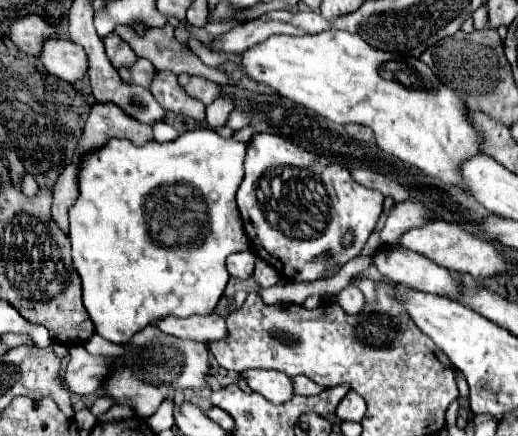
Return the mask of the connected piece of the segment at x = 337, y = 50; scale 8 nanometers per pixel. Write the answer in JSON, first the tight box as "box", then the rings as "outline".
{"box":[240,29,484,193],"outline":[[[326,29],[316,35],[300,37],[272,35],[260,45],[244,51],[240,69],[254,81],[270,85],[282,97],[288,97],[294,103],[308,107],[334,123],[356,123],[370,127],[374,131],[376,145],[384,153],[400,159],[406,165],[420,169],[426,175],[444,179],[444,183],[468,193],[466,185],[462,183],[460,167],[468,157],[482,153],[484,137],[474,129],[468,117],[466,103],[450,87],[440,83],[438,77],[430,71],[430,67],[426,67],[426,63],[422,63],[420,59],[410,55],[390,55],[386,51],[370,47],[364,39],[360,39],[354,33]]]}

